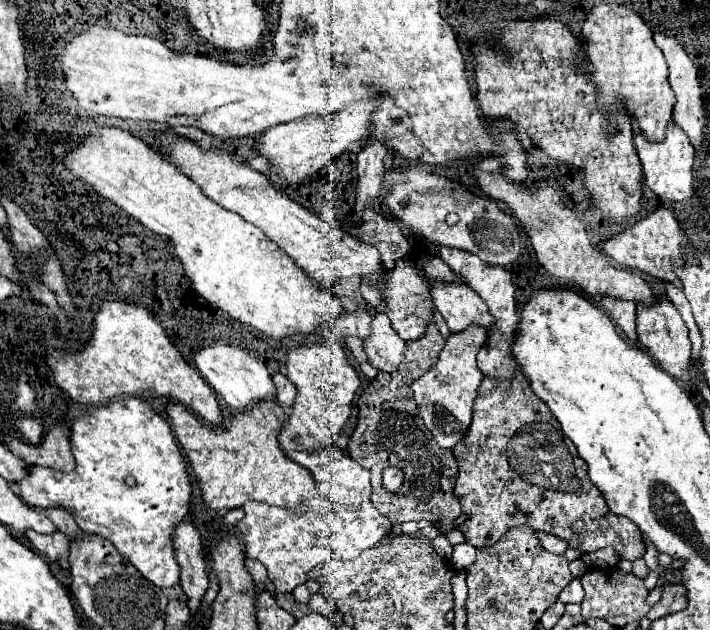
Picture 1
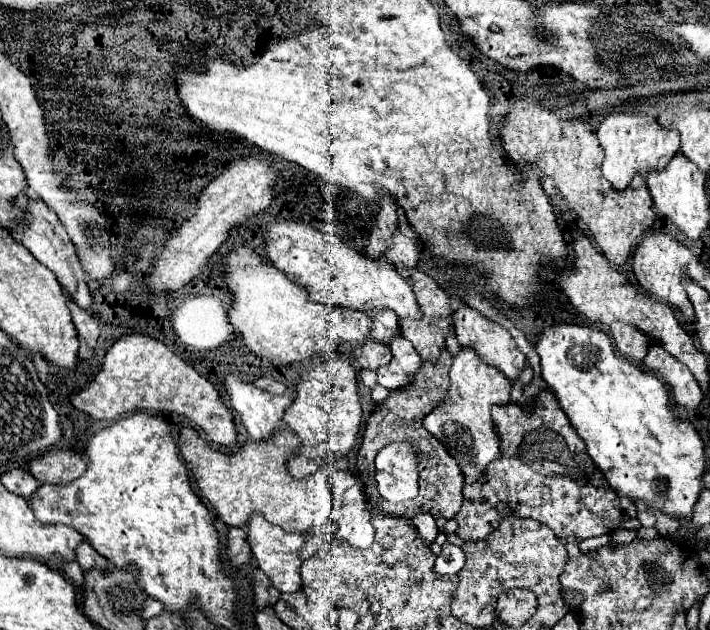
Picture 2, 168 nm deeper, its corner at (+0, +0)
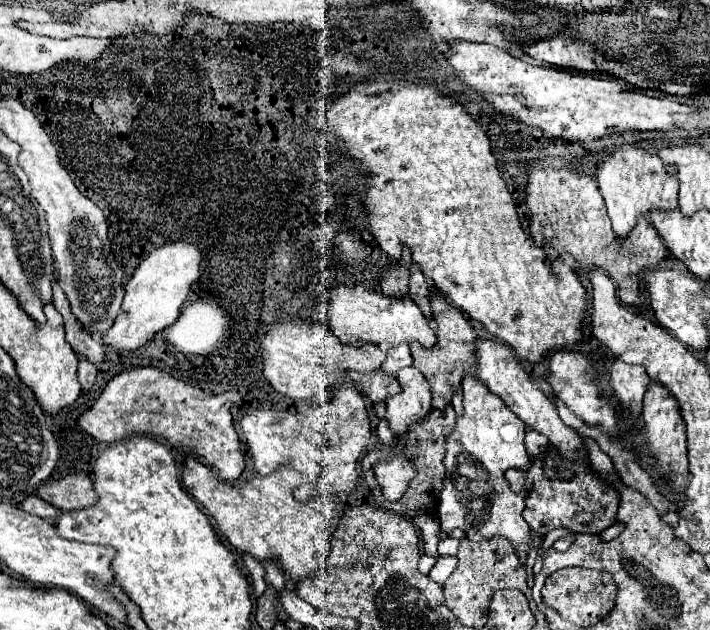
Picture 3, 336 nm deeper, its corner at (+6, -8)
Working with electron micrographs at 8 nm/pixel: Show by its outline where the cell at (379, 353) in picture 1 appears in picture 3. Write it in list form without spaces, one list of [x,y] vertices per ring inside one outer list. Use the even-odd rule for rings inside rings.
[[[403,367],[397,373],[401,393],[385,399],[389,427],[395,435],[403,435],[413,421],[419,421],[431,409],[431,391],[425,377],[415,367]]]

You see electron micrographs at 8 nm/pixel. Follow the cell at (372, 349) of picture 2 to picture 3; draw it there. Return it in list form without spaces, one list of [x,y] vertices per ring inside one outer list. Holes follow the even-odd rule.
[[[375,369],[373,373],[349,371],[347,377],[353,379],[359,385],[359,389],[363,391],[363,395],[371,401],[383,401],[387,395],[393,395],[395,391],[399,391],[397,379],[387,375],[383,369]]]

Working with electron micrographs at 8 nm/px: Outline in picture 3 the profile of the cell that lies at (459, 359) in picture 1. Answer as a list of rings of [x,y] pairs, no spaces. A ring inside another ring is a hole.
[[[465,375],[461,387],[463,415],[457,417],[453,431],[445,435],[445,487],[439,503],[441,529],[449,533],[459,527],[471,541],[505,535],[519,545],[519,557],[525,561],[529,543],[529,525],[521,515],[525,507],[525,491],[509,491],[509,483],[503,479],[503,473],[511,467],[529,467],[529,455],[523,443],[525,423],[477,377]]]

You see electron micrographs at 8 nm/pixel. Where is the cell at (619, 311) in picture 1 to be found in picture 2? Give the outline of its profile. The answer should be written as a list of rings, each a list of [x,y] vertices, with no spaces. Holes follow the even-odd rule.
[[[613,323],[611,337],[613,337],[615,347],[621,357],[635,361],[635,363],[643,363],[647,349],[649,349],[649,339],[645,339],[645,335],[641,331],[637,331],[635,327],[631,327],[627,323]]]

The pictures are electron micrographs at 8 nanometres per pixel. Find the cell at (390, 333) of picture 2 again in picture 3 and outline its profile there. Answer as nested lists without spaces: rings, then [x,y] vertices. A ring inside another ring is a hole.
[[[407,343],[397,345],[397,347],[391,347],[387,351],[387,359],[381,365],[381,369],[387,371],[387,373],[391,373],[391,375],[395,375],[405,365],[411,365],[411,353],[409,353],[409,345]]]

